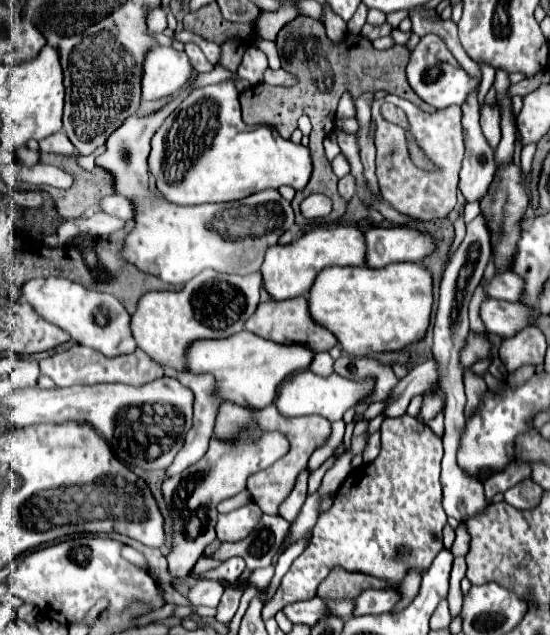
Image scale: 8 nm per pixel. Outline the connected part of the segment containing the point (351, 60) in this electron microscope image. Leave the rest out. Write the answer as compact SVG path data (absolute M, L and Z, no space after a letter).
M297 17L293 19L287 27L281 29L277 35L277 49L281 57L281 69L297 77L295 87L271 86L261 83L255 87L250 87L241 93L241 109L243 109L243 121L247 125L267 125L273 127L283 139L291 137L291 133L297 129L297 119L301 115L307 115L311 119L311 141L309 141L309 151L311 151L311 163L313 163L313 173L303 187L303 191L297 191L293 199L293 209L297 213L297 223L307 225L307 219L299 213L299 205L305 197L313 193L321 193L331 199L333 211L327 217L327 221L337 221L347 207L347 201L343 201L337 193L337 175L331 169L331 163L327 161L323 153L323 139L335 129L335 109L339 103L339 97L343 91L349 89L353 97L359 97L365 91L387 91L395 93L403 99L409 99L423 111L435 111L431 105L421 101L413 89L409 87L407 77L405 77L405 67L409 62L409 51L401 45L395 45L389 51L377 51L369 39L363 39L361 35L347 35L343 43L333 45L327 39L325 27L321 21L309 19L309 17Z

